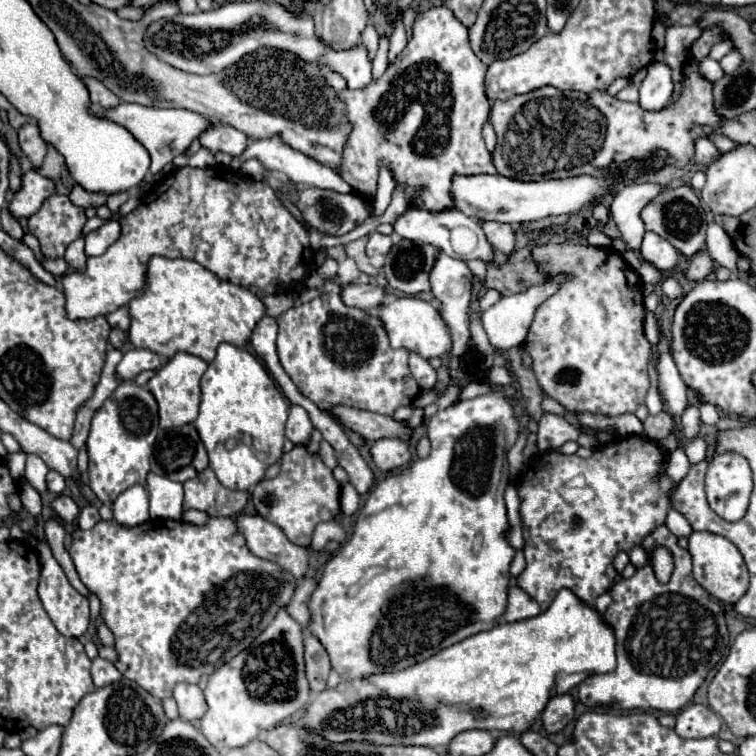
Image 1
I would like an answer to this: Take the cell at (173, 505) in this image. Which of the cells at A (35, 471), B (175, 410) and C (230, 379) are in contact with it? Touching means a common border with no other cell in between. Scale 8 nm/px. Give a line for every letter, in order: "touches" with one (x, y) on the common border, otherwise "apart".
A: apart
B: apart
C: apart

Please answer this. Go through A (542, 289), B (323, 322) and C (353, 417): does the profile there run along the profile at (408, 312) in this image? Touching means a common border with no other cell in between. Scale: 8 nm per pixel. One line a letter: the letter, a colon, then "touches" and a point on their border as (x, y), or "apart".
A: apart
B: touches (388, 334)
C: apart

